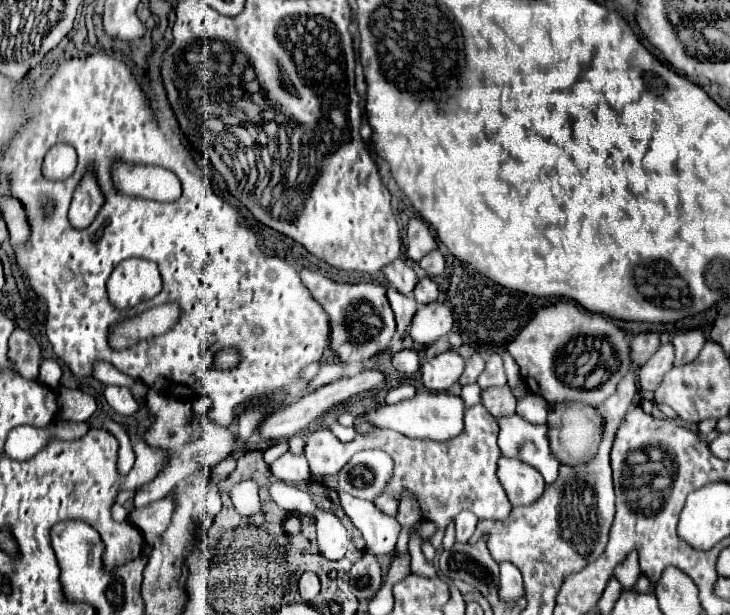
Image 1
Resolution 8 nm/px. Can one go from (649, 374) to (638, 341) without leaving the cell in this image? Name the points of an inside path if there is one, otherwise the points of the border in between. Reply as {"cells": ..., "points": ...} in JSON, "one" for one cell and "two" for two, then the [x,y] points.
{"cells":"two","points":[[636,370],[639,370],[659,350],[659,347],[661,345]]}

